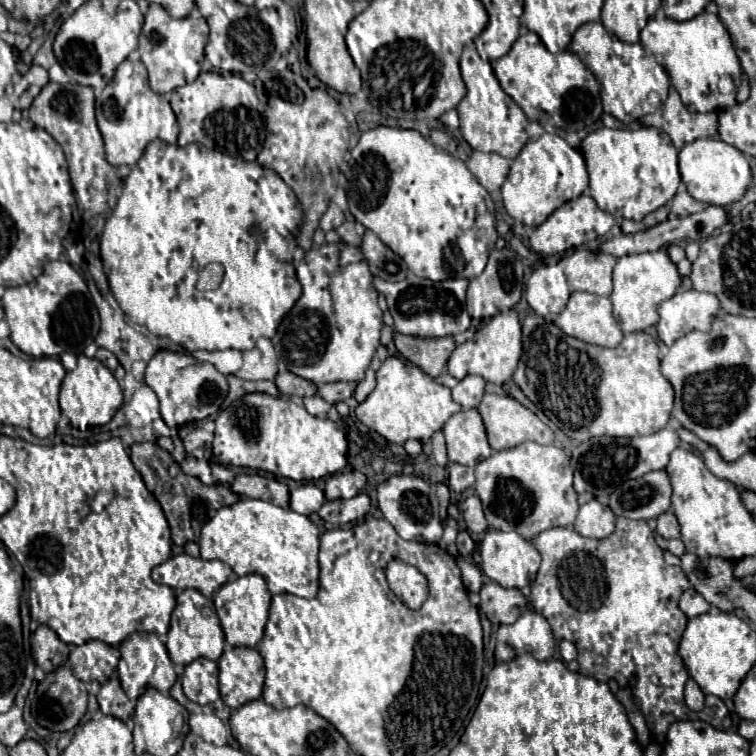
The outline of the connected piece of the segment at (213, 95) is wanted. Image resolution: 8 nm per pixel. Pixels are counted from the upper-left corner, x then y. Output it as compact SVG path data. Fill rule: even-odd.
M200 72L192 84L172 90L166 98L170 100L180 124L178 146L200 142L206 148L230 156L240 156L250 162L256 160L266 138L266 126L262 114L258 112L258 98L252 84L236 74Z

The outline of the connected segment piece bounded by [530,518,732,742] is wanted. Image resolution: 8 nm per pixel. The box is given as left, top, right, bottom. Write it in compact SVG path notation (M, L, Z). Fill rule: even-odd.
M618 518L616 530L602 540L582 538L572 528L550 528L538 534L532 544L538 548L542 564L532 584L530 602L534 610L548 620L556 640L564 638L574 642L578 650L580 674L592 676L598 682L608 682L614 678L620 686L626 686L632 676L634 698L638 700L638 706L642 706L640 710L646 716L646 724L658 742L664 742L670 724L680 720L702 720L720 730L728 730L732 726L728 708L720 698L706 696L706 708L702 712L692 712L684 704L688 670L682 666L678 644L686 630L688 616L678 608L678 600L682 592L690 588L690 582L680 566L670 566L664 562L662 550L654 540L654 532L644 520Z

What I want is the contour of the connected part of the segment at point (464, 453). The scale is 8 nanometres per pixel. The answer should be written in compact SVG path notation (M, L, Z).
M474 408L454 414L444 424L442 432L446 436L450 462L474 468L480 460L492 454L482 416L478 416Z

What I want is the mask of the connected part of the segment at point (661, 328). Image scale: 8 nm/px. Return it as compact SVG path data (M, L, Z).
M680 290L670 300L664 300L658 306L658 336L666 346L672 346L678 338L686 336L692 330L708 332L718 312L720 300L714 294L698 290Z

